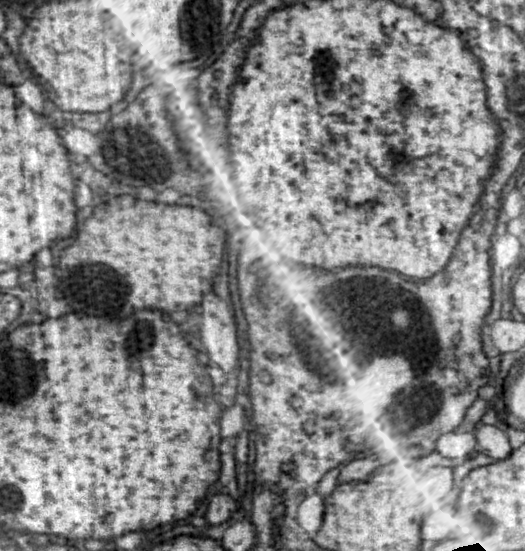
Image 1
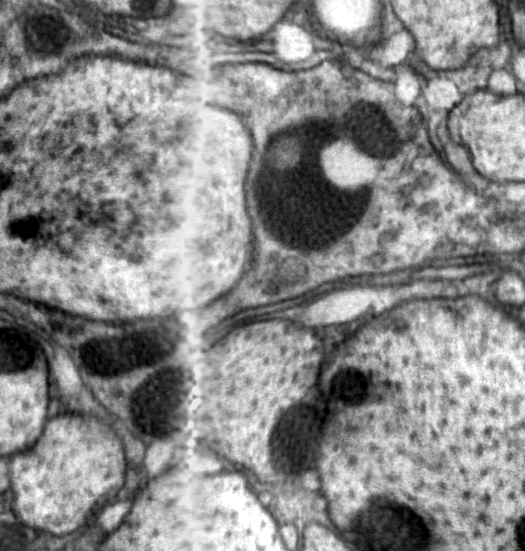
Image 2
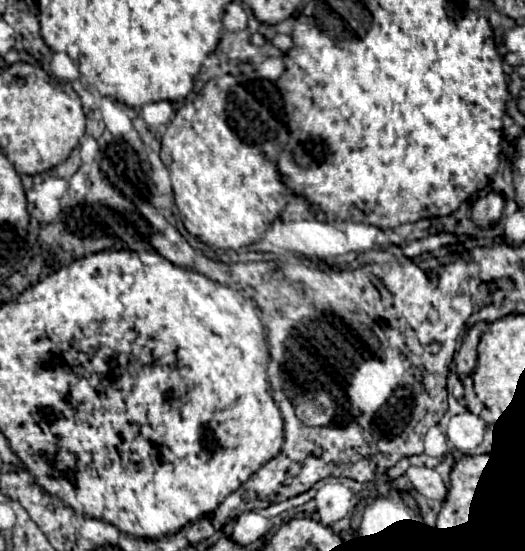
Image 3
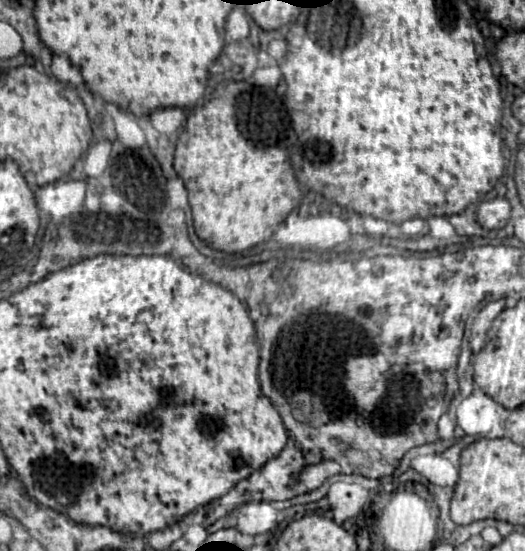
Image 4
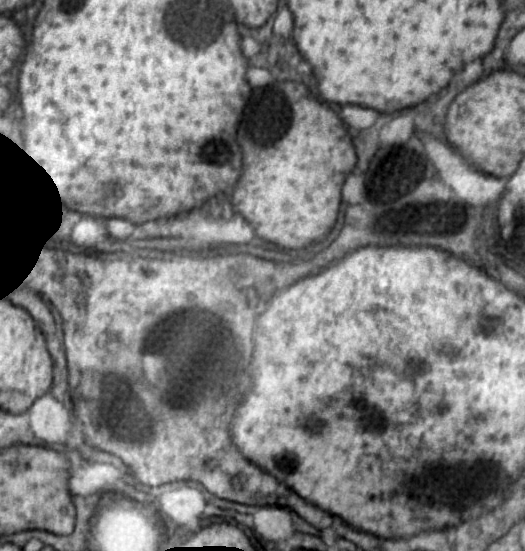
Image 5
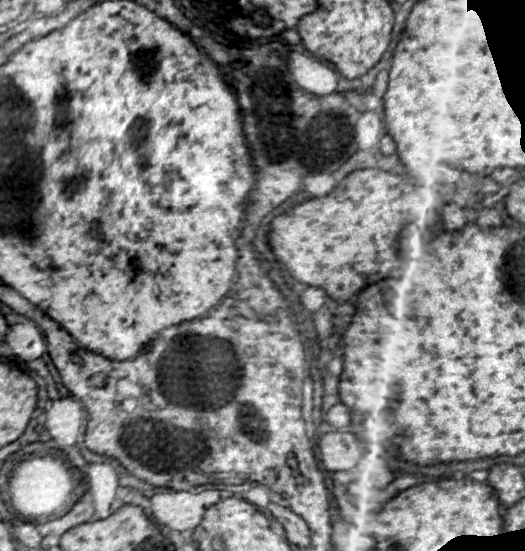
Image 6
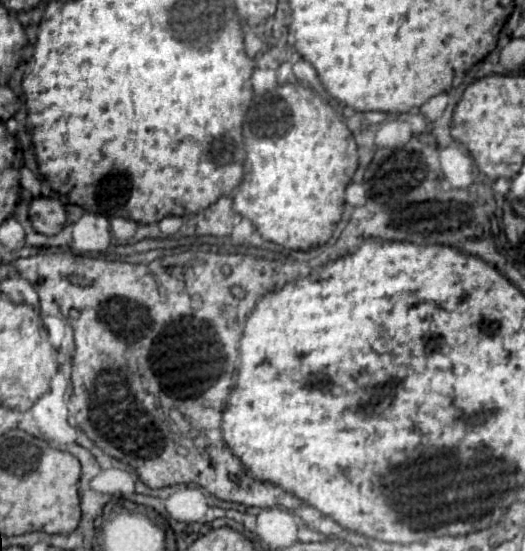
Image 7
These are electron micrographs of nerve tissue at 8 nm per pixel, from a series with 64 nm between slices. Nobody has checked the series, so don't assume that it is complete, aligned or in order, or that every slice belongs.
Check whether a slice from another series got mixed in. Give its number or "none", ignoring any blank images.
none

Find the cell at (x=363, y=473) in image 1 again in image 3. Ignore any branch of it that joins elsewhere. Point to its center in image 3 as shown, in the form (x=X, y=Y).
(x=466, y=361)

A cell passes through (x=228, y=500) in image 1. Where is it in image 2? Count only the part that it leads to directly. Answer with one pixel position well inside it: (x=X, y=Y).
(x=510, y=287)

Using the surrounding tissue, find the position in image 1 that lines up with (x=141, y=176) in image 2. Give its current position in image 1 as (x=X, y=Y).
(x=372, y=168)

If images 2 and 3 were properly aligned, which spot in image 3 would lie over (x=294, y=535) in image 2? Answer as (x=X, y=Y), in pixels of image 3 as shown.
(x=241, y=18)

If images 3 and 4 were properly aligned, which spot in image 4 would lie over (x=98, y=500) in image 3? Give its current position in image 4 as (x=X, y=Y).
(x=97, y=503)

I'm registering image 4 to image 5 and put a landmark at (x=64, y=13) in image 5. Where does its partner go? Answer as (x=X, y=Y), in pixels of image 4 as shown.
(x=453, y=28)

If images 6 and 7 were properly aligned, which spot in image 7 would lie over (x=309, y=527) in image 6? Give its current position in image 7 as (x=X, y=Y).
(x=21, y=277)

